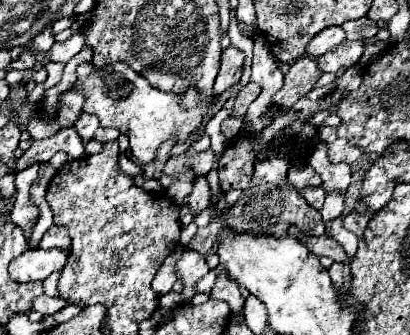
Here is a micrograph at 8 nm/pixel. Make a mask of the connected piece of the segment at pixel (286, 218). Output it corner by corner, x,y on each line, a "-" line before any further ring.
267,157
267,159
257,159
255,161
255,175
253,175
253,179
251,179
251,183
249,183
249,187
243,191
243,197
217,221
217,225
213,225
211,227
211,223
207,225
207,227
203,227
203,229
199,229
197,233
195,233
195,237
191,239
191,243
189,243
189,249
191,251
203,251
205,249
205,243
209,243
209,239
213,241
213,245
215,245
215,241
217,241
217,235
219,235
219,225
221,227
231,227
231,229
235,229
235,231
241,231
241,233
263,233
263,235
273,235
273,237
281,237
281,235
287,235
287,231
289,231
289,225
293,223
295,227
299,227
299,229
303,229
307,235
323,235
323,221
321,221
321,213
319,211
315,211
313,207
309,207
307,205
307,201
297,193
297,189
295,187
291,187
291,183
287,183
287,167
289,167
289,163
287,163
287,159
277,159
277,157

